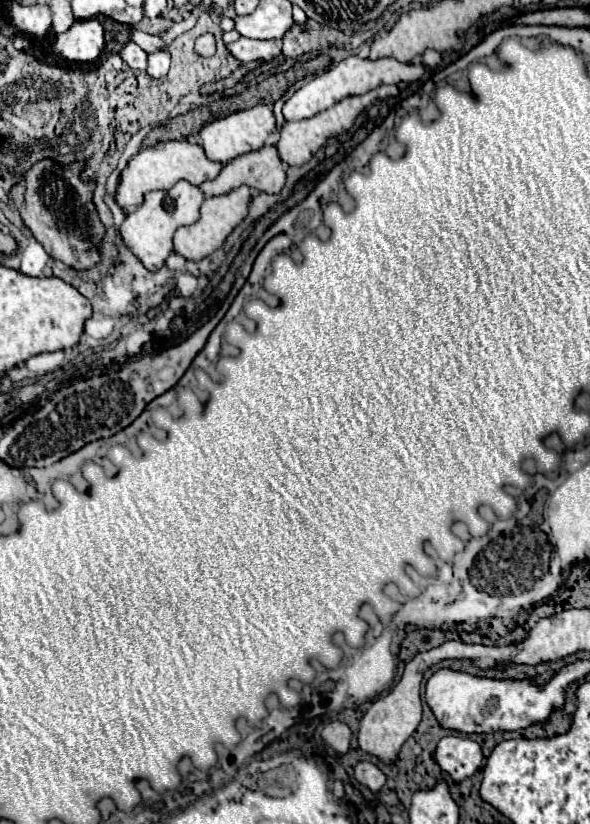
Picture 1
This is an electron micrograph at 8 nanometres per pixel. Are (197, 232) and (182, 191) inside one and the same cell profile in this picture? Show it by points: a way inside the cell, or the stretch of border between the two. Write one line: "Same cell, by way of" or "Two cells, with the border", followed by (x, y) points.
Two cells, with the border (173, 251), (174, 233), (179, 228), (192, 225), (192, 223), (198, 221), (205, 196)

